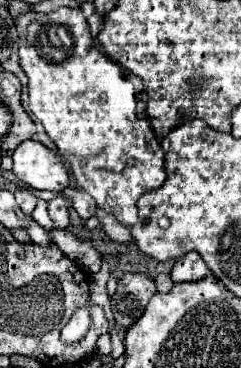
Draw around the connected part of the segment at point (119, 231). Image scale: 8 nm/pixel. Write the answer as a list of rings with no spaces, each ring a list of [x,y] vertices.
[[[97,210],[97,218],[101,220],[101,228],[107,232],[107,236],[115,242],[121,242],[121,244],[127,244],[127,242],[133,242],[131,238],[131,230],[129,226],[121,224],[113,214],[105,212],[105,210]]]

